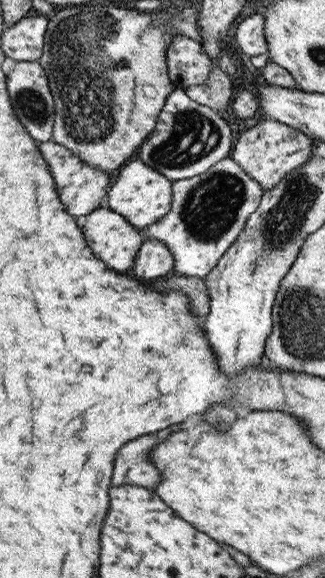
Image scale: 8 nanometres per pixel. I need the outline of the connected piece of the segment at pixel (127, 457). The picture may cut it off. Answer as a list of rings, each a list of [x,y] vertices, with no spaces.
[[[166,427],[154,434],[144,435],[126,443],[114,459],[111,486],[140,486],[156,489],[160,482],[160,471],[150,461],[150,451],[170,433],[182,427]]]

